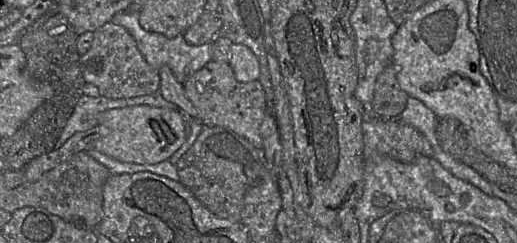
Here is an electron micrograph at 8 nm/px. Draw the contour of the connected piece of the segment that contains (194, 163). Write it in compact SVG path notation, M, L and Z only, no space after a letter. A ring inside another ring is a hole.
M203 126L193 146L176 164L179 182L213 214L231 222L241 222L247 189L256 182L265 166L260 149L230 129Z

